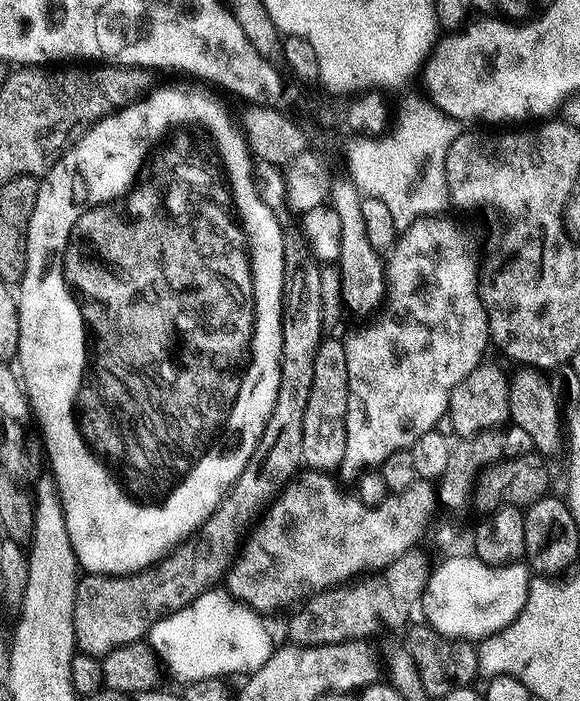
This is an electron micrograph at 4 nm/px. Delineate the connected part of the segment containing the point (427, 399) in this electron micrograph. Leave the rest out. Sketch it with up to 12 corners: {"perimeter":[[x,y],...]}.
{"perimeter":[[444,226],[386,260],[388,317],[345,343],[346,454],[375,469],[445,419],[490,348]]}

